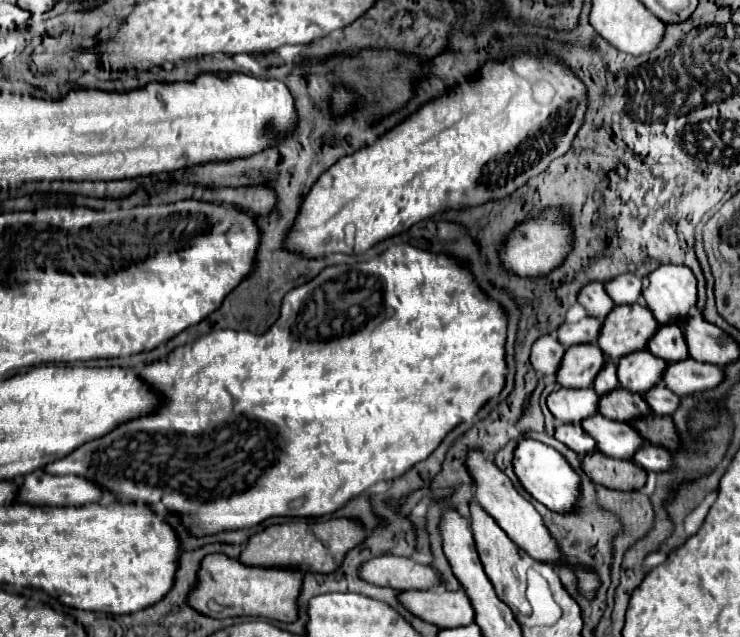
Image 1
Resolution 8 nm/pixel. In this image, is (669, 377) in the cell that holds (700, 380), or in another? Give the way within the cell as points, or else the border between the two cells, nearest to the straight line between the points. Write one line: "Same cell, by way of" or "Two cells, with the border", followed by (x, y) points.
Same cell, by way of (689, 383)

